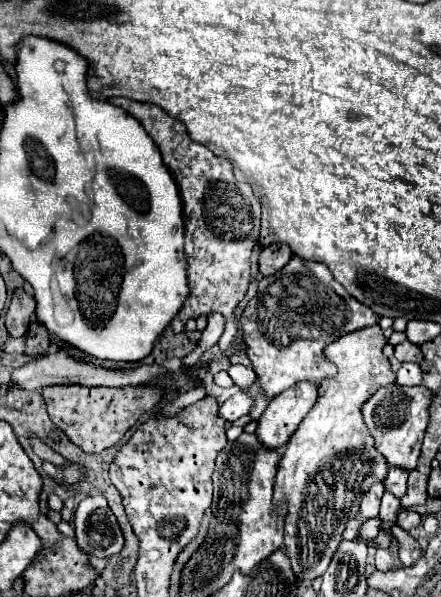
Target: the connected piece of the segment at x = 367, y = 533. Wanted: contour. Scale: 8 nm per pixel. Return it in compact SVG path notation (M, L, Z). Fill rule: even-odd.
M380 517L364 521L362 527L360 527L360 531L358 531L356 541L358 541L358 543L368 543L368 541L372 541L372 539L378 535L380 527L382 527L382 519L380 519Z

